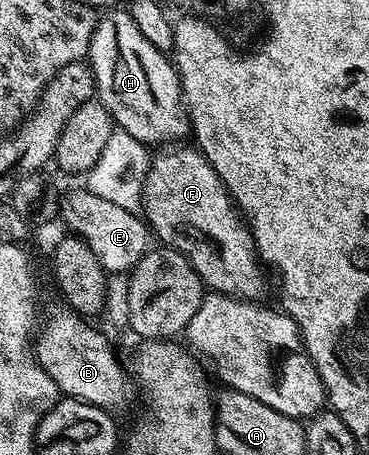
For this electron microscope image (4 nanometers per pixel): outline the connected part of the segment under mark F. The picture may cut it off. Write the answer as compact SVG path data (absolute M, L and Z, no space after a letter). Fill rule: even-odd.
M187 145L168 146L168 151L148 162L142 218L162 246L176 249L188 258L208 290L258 300L265 281L255 240L211 162L194 146L183 146Z

